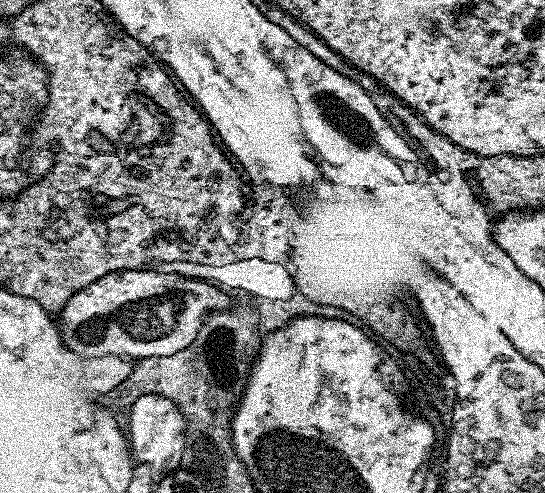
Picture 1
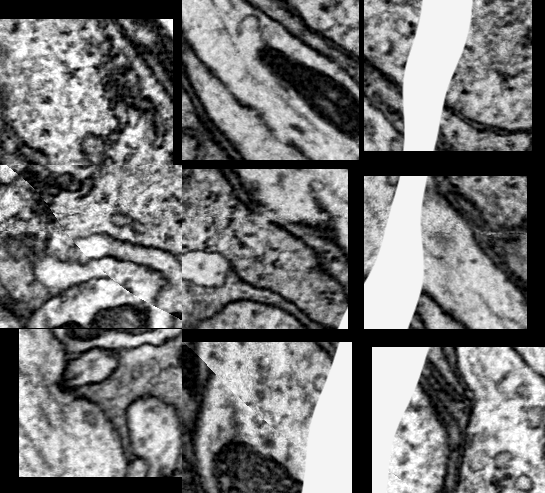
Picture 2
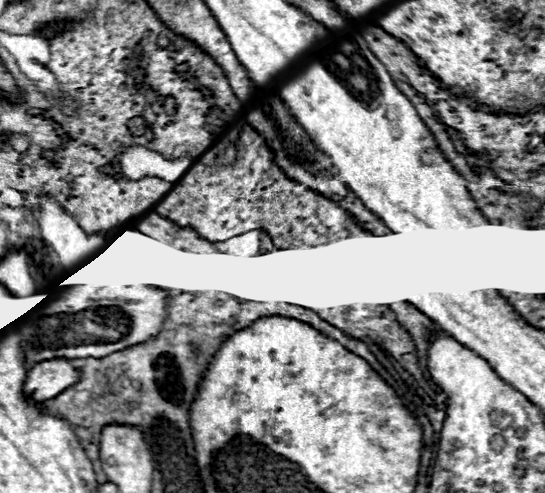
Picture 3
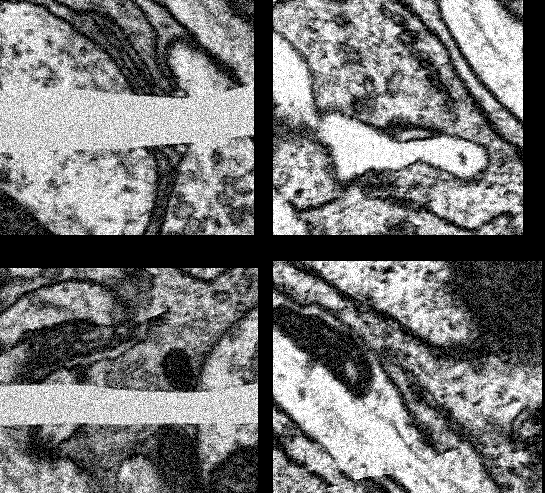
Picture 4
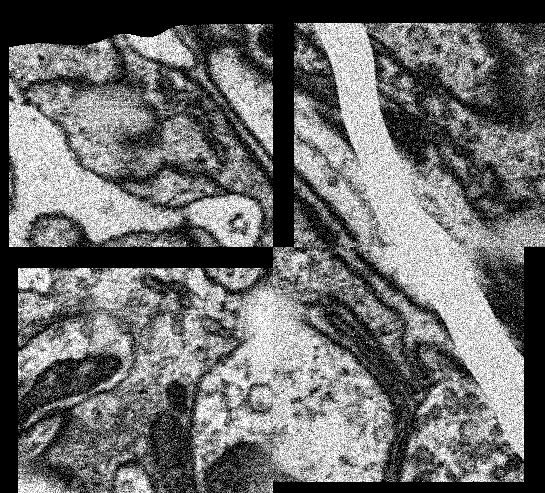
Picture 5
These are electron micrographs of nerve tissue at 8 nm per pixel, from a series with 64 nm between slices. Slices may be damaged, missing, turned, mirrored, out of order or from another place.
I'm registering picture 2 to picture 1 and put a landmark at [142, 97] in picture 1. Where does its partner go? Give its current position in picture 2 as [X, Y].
[130, 104]

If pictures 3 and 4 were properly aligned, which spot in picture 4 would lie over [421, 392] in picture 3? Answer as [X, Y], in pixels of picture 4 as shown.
[149, 86]

